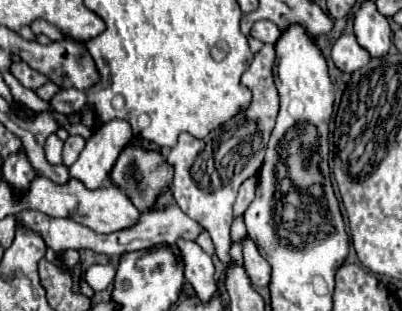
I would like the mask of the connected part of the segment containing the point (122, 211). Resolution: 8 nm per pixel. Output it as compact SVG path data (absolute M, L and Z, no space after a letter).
M39 177L39 181L35 181L35 185L31 185L31 193L27 193L27 201L23 201L23 205L19 205L19 209L39 209L43 213L51 213L51 217L69 217L89 229L93 229L95 233L115 233L115 231L123 231L133 227L139 217L141 211L131 203L131 199L115 185L105 185L99 189L83 189L83 185L79 185L79 181L71 179L67 185L55 185L53 181Z

